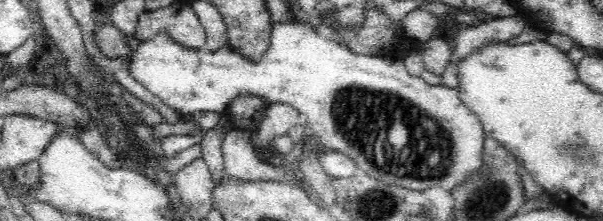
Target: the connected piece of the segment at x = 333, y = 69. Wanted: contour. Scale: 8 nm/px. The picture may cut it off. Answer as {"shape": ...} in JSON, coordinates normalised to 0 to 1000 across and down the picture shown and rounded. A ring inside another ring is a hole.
{"shape":[[[489,90],[479,109],[453,104],[446,217],[425,285],[393,244],[380,204],[368,208],[360,235],[300,213],[274,140],[264,140],[227,204],[212,294],[217,344],[299,516],[362,507],[368,525],[380,452],[396,425],[431,434],[443,471],[468,462],[498,507],[511,597],[526,638],[585,715],[609,796],[682,860],[730,846],[748,864],[803,760],[804,620],[798,557],[791,520],[768,471],[758,403],[735,380],[711,385],[700,348],[682,344],[670,276],[655,258],[589,244],[566,190],[529,163],[509,104]],[[629,679],[632,751],[622,733],[622,688]]]}

